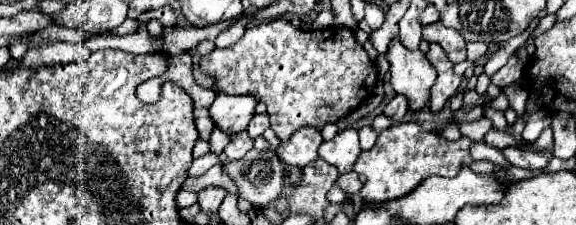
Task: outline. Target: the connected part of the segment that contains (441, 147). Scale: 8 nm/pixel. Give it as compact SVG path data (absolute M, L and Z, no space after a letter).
M399 122L391 128L383 130L375 142L373 148L363 150L359 158L353 164L353 170L363 176L361 186L361 198L363 202L385 202L395 200L405 194L409 194L415 186L419 186L421 180L427 176L439 174L439 176L455 176L459 166L467 162L469 166L475 166L479 174L487 174L487 170L493 170L495 166L491 162L475 162L469 154L471 140L467 136L461 136L459 140L445 140L435 132L429 132L421 128L415 122Z

